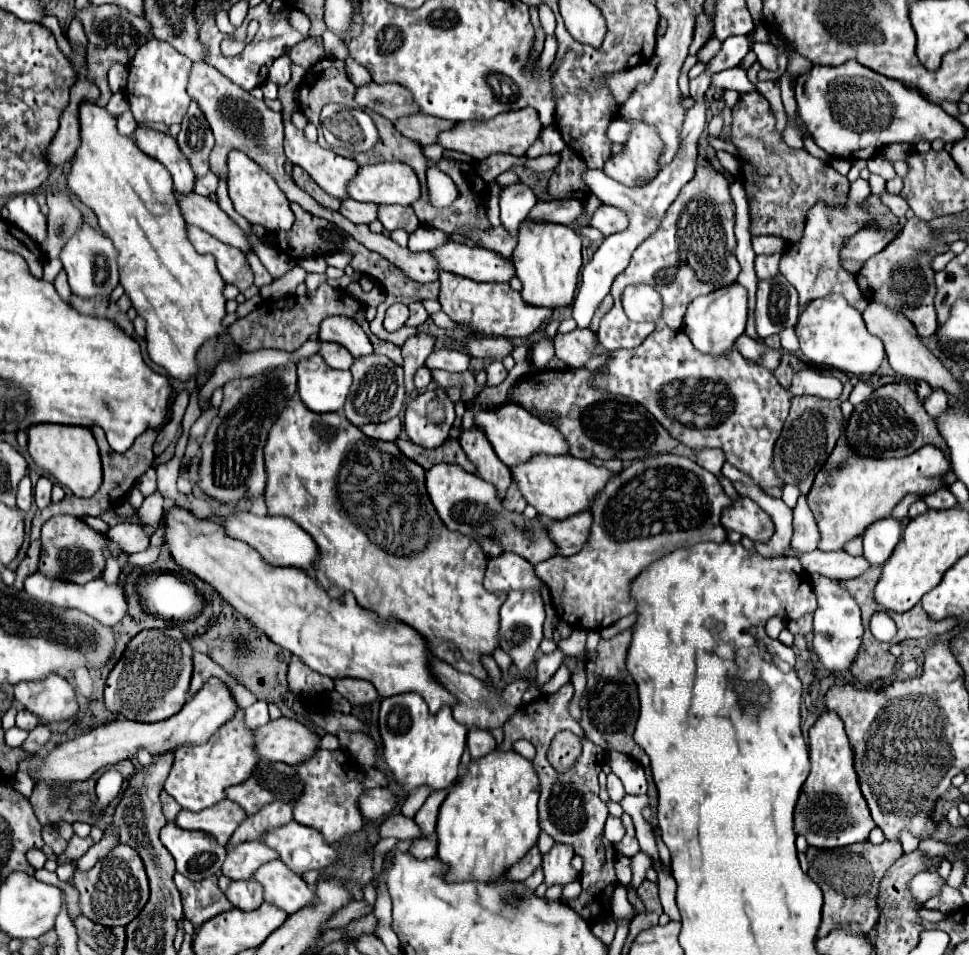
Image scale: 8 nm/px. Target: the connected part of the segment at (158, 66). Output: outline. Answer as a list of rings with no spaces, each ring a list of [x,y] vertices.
[[[150,38],[136,50],[128,64],[128,84],[124,92],[136,122],[164,122],[168,126],[182,122],[190,106],[190,96],[186,92],[190,66],[192,62],[186,56],[182,56],[178,50],[172,50],[168,42],[160,42],[156,38]]]

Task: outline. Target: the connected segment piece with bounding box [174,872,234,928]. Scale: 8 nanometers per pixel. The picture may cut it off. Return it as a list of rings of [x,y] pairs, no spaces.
[[[176,872],[174,882],[182,894],[184,916],[194,924],[194,928],[210,920],[212,916],[234,908],[224,896],[224,892],[218,888],[218,876],[204,878],[200,882],[192,882]]]

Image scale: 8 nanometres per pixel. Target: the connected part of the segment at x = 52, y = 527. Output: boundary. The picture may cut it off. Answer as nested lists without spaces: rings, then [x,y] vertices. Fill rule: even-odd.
[[[68,514],[52,516],[42,526],[42,556],[40,556],[40,572],[48,578],[60,578],[76,584],[86,584],[94,578],[100,578],[104,570],[104,556],[102,556],[104,536],[92,530],[84,520]]]

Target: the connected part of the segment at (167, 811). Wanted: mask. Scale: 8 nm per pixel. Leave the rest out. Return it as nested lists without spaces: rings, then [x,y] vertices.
[[[162,792],[160,794],[160,802],[162,802],[162,812],[164,812],[164,816],[166,816],[166,820],[170,822],[182,808],[176,804],[176,800],[174,798],[170,798],[166,792]]]

